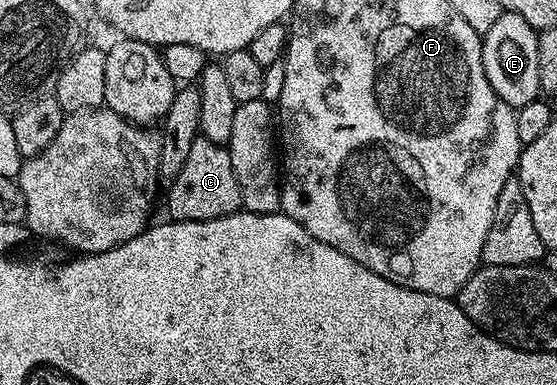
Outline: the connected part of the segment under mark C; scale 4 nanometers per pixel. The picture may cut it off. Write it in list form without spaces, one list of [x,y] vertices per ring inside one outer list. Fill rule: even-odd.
[[[200,136],[194,140],[186,164],[167,190],[168,217],[177,224],[215,220],[228,214],[236,214],[242,209],[239,184],[235,180],[235,168],[231,164],[228,149]]]

